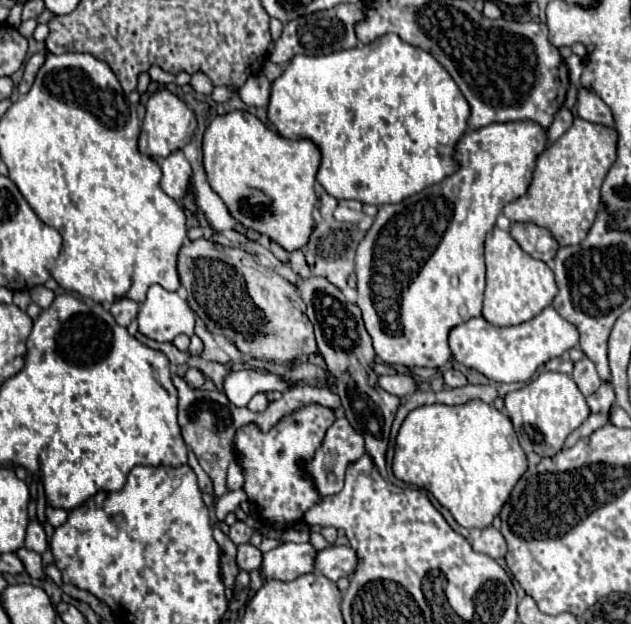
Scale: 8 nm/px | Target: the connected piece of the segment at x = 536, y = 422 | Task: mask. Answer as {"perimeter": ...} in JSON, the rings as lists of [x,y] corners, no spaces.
{"perimeter":[[[541,371],[529,385],[505,395],[505,409],[509,419],[513,421],[521,447],[523,447],[523,431],[527,431],[533,443],[533,451],[539,457],[557,455],[557,451],[563,449],[567,435],[575,431],[591,413],[575,381],[569,375],[551,373],[551,371]]]}

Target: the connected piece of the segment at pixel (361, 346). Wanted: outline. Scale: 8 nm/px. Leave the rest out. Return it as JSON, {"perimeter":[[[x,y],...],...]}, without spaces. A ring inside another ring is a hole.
{"perimeter":[[[325,277],[301,279],[295,283],[295,287],[307,305],[307,317],[315,327],[319,353],[325,357],[327,369],[337,377],[335,391],[341,397],[347,419],[365,437],[367,453],[373,457],[373,463],[379,469],[379,473],[387,477],[385,453],[389,445],[391,423],[399,407],[399,397],[389,395],[377,385],[377,375],[371,369],[375,351],[371,345],[371,337],[363,325],[361,311],[355,303],[349,303],[345,295]]]}

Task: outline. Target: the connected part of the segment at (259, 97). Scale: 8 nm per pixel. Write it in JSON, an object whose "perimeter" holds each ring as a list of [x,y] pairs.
{"perimeter":[[[263,73],[251,75],[245,85],[239,89],[239,97],[248,107],[267,107],[269,103],[269,87],[271,83]]]}

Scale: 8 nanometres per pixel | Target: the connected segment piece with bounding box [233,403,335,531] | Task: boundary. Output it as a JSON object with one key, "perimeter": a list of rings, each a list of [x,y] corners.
{"perimeter":[[[311,403],[285,415],[285,419],[267,433],[263,433],[255,423],[237,429],[233,445],[245,475],[243,491],[247,493],[249,503],[255,505],[255,515],[261,525],[287,531],[291,525],[299,523],[301,515],[313,507],[313,503],[321,501],[321,495],[317,495],[317,489],[313,487],[313,479],[309,479],[309,473],[301,467],[301,463],[313,459],[317,447],[323,443],[325,431],[333,423],[333,409]]]}

